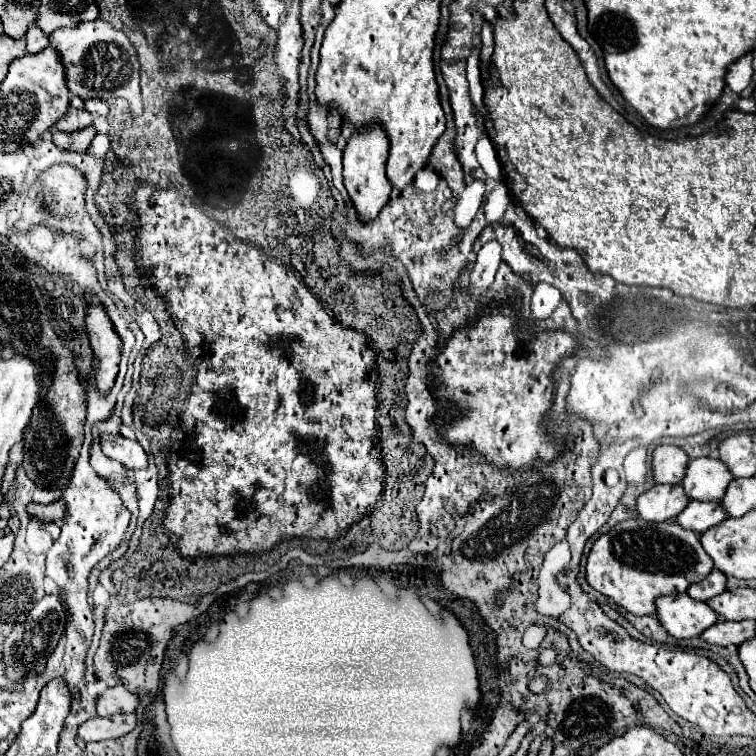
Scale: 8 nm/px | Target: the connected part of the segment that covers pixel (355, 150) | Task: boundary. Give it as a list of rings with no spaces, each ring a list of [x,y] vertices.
[[[380,125],[366,127],[360,133],[354,133],[344,149],[344,187],[350,195],[350,201],[356,209],[356,215],[362,223],[370,223],[390,201],[392,185],[386,177],[386,159],[388,159],[388,139]]]

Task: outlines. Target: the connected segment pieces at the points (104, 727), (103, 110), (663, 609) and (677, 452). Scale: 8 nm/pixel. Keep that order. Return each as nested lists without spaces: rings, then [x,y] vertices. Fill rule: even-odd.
[[[120,713],[110,717],[92,717],[80,725],[78,737],[84,741],[102,741],[102,739],[116,739],[126,735],[136,727],[136,715]]]
[[[88,99],[84,101],[84,109],[90,111],[92,115],[108,115],[108,105],[102,99]]]
[[[688,595],[658,597],[656,619],[660,625],[678,639],[698,637],[702,631],[718,621],[718,615],[702,601],[694,601]]]
[[[656,445],[652,453],[652,477],[656,483],[678,485],[684,477],[688,455],[674,445]]]

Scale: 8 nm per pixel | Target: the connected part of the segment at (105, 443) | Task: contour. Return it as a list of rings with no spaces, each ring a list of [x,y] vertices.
[[[100,433],[100,445],[102,445],[104,455],[120,461],[122,465],[126,465],[130,469],[142,469],[148,465],[146,451],[134,439],[128,439],[124,435]]]

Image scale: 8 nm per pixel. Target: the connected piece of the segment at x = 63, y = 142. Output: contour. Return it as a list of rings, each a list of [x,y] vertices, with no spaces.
[[[86,127],[84,131],[76,131],[76,133],[62,133],[62,131],[54,131],[52,133],[52,143],[64,151],[86,151],[90,141],[94,139],[96,129],[94,127]]]

